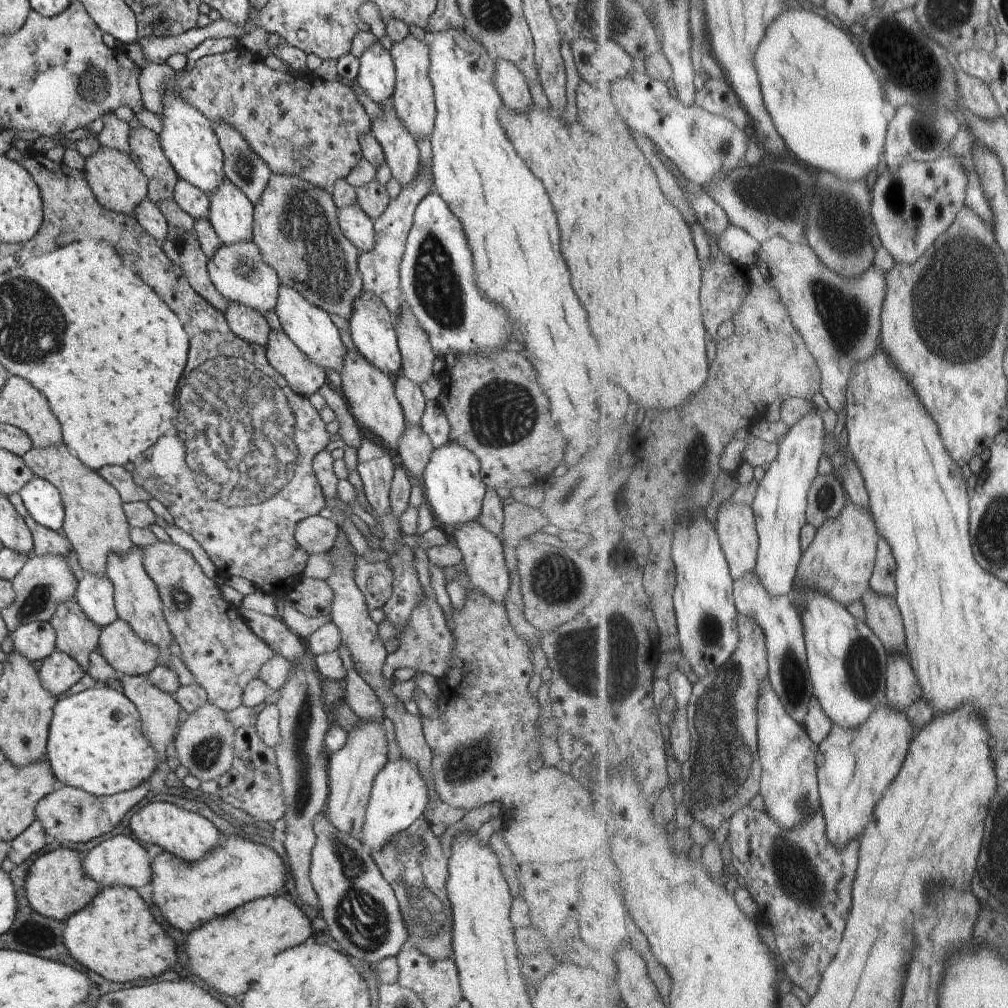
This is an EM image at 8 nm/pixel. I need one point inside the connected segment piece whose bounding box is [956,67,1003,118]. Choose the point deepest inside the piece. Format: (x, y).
(978, 95)

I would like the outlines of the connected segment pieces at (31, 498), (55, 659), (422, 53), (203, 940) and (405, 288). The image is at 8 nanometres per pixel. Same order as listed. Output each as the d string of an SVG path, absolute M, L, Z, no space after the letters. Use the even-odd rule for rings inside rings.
M34 475L19 494L29 515L38 524L56 532L63 528L65 508L62 497L48 479Z
M55 650L42 661L38 674L44 688L57 697L76 684L85 673L69 654Z
M408 34L400 42L394 42L389 50L395 66L395 91L393 104L396 114L404 128L412 134L415 140L430 140L435 126L436 107L435 94L430 80L430 42L422 41Z
M268 896L240 905L188 934L186 954L190 970L212 990L224 996L238 996L248 992L262 969L269 966L280 952L306 942L313 932L310 920L294 900Z
M436 191L428 193L416 207L399 274L402 297L426 332L436 357L505 350L512 334L512 320L504 308L490 302L476 286L464 228Z

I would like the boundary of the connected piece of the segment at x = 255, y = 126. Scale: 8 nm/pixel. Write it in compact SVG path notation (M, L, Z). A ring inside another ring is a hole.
M242 45L223 53L205 55L187 71L169 69L166 63L148 63L141 69L138 82L142 104L156 116L160 117L160 112L164 112L162 94L166 92L166 88L172 86L182 100L200 110L211 123L222 120L240 132L248 146L268 164L271 172L298 176L328 192L333 190L336 179L347 177L352 168L360 162L360 158L363 157L360 137L371 132L371 118L351 86L335 79L325 81L311 74L282 73L273 70L262 58L252 55Z

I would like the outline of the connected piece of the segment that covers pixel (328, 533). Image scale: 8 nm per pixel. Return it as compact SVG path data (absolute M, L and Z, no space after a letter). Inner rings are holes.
M321 515L303 518L295 528L295 540L308 554L318 554L331 550L338 540L340 528L332 520Z

